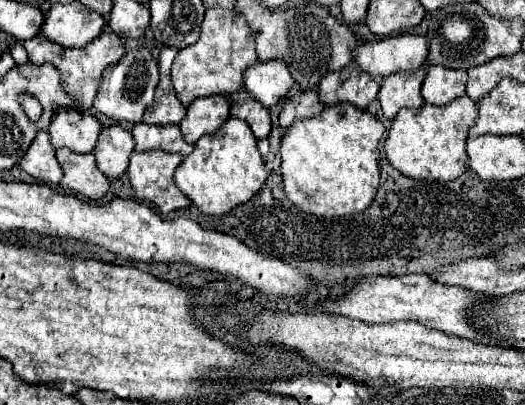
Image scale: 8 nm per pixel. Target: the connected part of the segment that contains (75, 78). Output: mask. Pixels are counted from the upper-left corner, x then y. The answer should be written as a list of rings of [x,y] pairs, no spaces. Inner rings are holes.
[[[102,33],[100,37],[96,37],[92,43],[88,43],[82,49],[64,49],[64,47],[52,43],[52,41],[44,41],[42,35],[26,41],[24,47],[28,51],[28,63],[30,65],[52,63],[60,71],[60,79],[62,79],[60,83],[62,83],[66,95],[74,103],[78,103],[78,107],[82,111],[92,107],[92,99],[94,99],[96,91],[98,91],[98,81],[102,77],[102,71],[108,65],[118,63],[122,59],[122,55],[124,55],[124,43],[122,43],[122,39],[116,33]]]

